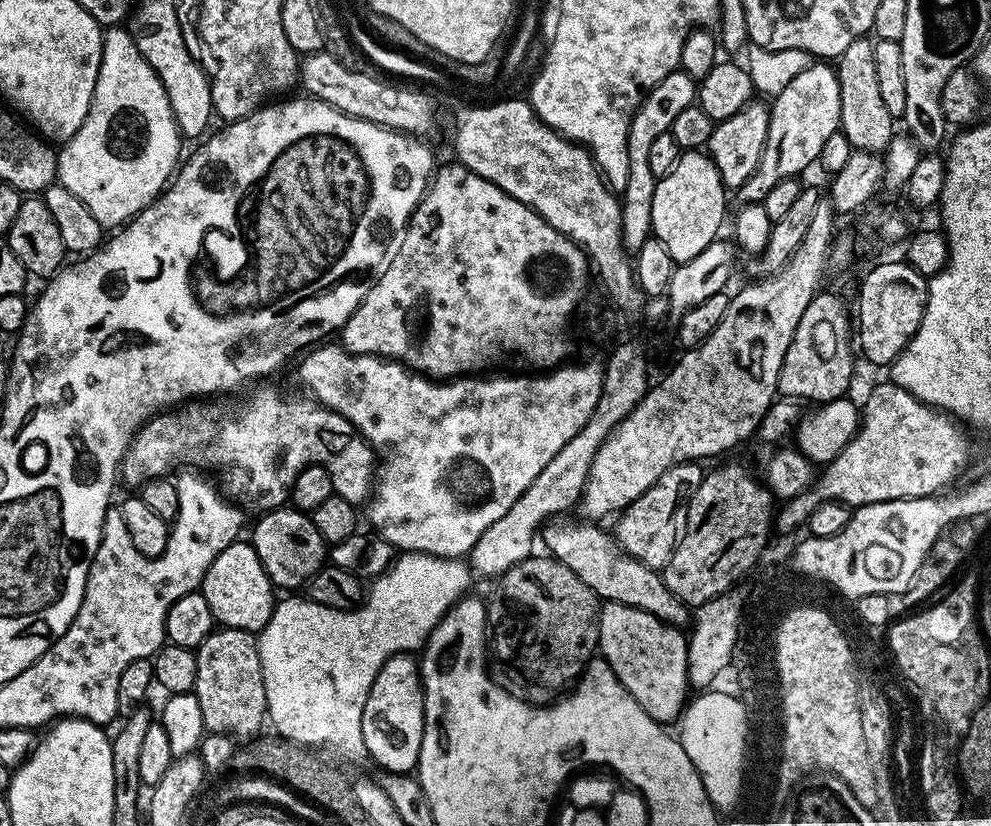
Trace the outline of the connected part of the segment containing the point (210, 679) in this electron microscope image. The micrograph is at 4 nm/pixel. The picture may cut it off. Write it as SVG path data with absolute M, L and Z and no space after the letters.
M220 626L200 643L195 653L198 678L194 691L198 706L202 706L205 729L240 742L251 741L261 731L259 728L266 724L268 715L257 637L246 630Z

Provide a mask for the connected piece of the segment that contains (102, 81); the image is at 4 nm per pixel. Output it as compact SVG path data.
M109 27L104 32L102 62L90 110L78 134L66 141L56 157L58 183L66 186L70 194L78 194L78 198L90 206L90 214L98 218L103 228L116 230L139 214L147 204L151 204L173 179L181 159L180 143L180 129L176 127L176 119L158 74L154 74L146 58L142 58L138 46L134 46L134 38L128 33L127 27Z

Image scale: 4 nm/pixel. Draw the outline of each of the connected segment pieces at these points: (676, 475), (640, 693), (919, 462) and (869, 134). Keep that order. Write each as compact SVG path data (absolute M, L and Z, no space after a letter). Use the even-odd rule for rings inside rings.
M696 462L676 464L621 512L617 519L619 522L614 527L614 538L625 555L634 557L656 571L661 571L668 564L681 535L682 525L688 519L689 503L706 475L700 467Z
M605 603L600 610L600 642L599 655L611 666L618 682L631 694L662 726L668 726L671 720L679 721L686 708L690 685L688 681L688 640L685 633L679 627L667 624L658 619L654 614L643 612L637 608L631 608L625 604Z
M891 382L880 384L869 394L868 401L862 404L860 427L856 429L854 438L845 446L842 454L835 456L832 463L823 469L822 475L808 491L787 501L783 505L784 509L775 513L775 527L784 532L790 531L791 528L803 529L810 514L814 514L817 506L828 500L839 500L841 504L859 506L887 500L913 500L919 496L943 493L949 487L947 484L967 466L968 459L972 456L972 440L967 431L969 432L969 429L956 417L933 408L930 404L923 404L902 386Z
M861 38L850 42L846 50L834 64L840 91L839 131L846 134L853 149L858 152L883 153L894 135L894 118L890 110L882 103L882 94L878 91L878 70L874 66L874 43L871 39Z

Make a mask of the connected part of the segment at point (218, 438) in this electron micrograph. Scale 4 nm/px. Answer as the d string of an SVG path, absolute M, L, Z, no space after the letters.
M264 388L261 392L254 393L252 400L238 405L233 412L204 412L200 405L203 403L200 402L185 402L175 410L162 411L146 420L136 432L135 438L129 442L118 469L119 479L133 486L142 485L147 480L159 480L167 477L168 471L179 460L184 466L195 466L200 470L221 468L224 473L221 474L219 483L223 495L245 505L252 504L256 514L263 514L281 507L289 499L294 478L298 478L302 469L311 464L321 464L334 482L335 495L346 498L346 502L351 504L363 505L374 491L374 473L378 468L377 457L376 460L372 457L372 445L356 431L349 420L330 411L311 395L303 395L283 400L278 393Z

